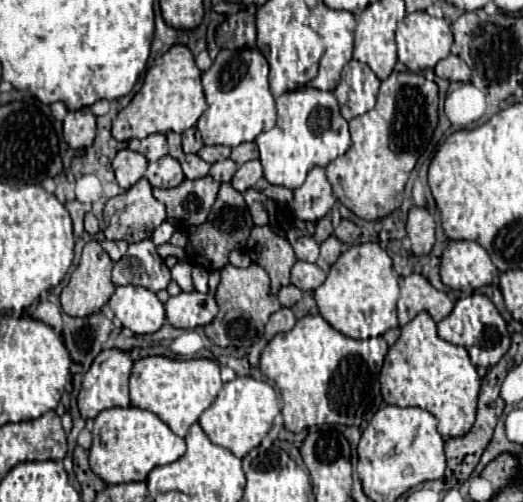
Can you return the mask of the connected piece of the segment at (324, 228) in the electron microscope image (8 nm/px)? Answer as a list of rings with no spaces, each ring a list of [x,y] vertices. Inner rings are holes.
[[[327,213],[325,217],[321,217],[317,221],[317,233],[315,233],[315,241],[323,243],[329,235],[333,235],[333,225],[331,225],[331,213]]]

